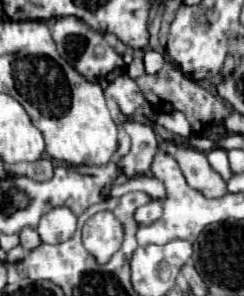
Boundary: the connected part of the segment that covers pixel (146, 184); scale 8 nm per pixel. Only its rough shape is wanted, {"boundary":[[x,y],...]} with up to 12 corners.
{"boundary":[[152,175],[135,176],[114,185],[108,197],[130,191],[146,192],[153,199],[164,197],[164,184]]}

